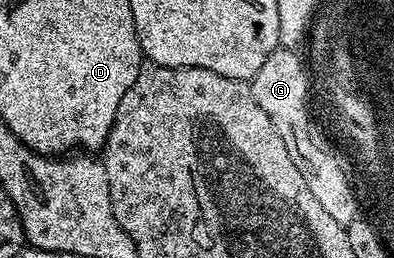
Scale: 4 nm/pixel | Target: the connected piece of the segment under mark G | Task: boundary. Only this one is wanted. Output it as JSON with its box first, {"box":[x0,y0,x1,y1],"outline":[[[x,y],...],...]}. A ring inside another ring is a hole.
{"box":[250,47,361,225],"outline":[[[276,47],[273,53],[269,53],[265,65],[261,65],[261,69],[257,69],[255,76],[250,79],[251,92],[257,105],[261,105],[265,113],[269,113],[275,128],[283,134],[293,161],[305,177],[305,185],[309,185],[313,197],[317,197],[321,209],[325,209],[325,213],[329,213],[333,221],[346,225],[360,214],[361,204],[352,176],[350,179],[343,168],[343,159],[339,156],[338,149],[323,136],[322,129],[311,116],[313,79],[309,74],[308,64],[305,59],[303,63],[299,54],[298,50],[289,47]]]}

